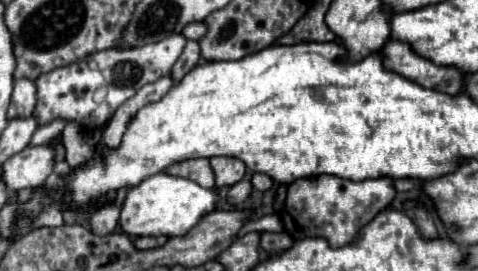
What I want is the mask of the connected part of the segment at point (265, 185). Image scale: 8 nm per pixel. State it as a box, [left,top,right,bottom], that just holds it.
[252,172,274,190]

